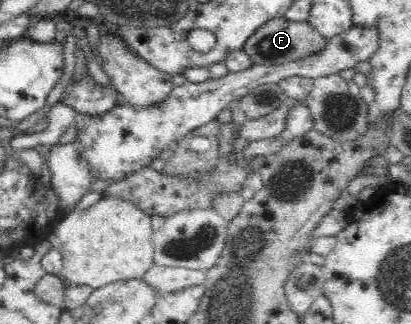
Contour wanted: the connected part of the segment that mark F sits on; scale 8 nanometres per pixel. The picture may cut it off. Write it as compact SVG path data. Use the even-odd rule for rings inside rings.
M276 18L268 21L262 28L258 28L246 40L243 51L250 55L254 64L282 64L314 56L318 50L324 50L326 44L328 39L325 39L310 23Z

